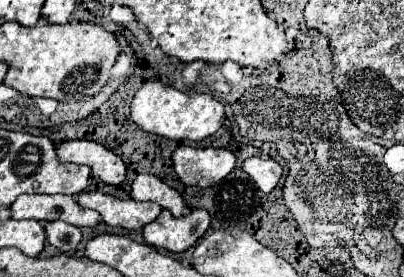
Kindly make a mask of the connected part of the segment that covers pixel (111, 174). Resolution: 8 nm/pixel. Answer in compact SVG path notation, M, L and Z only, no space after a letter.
M66 140L58 148L58 158L62 162L74 162L74 164L86 164L86 166L90 166L92 168L92 174L96 178L100 178L102 182L106 182L106 184L118 186L126 178L126 164L122 162L122 158L116 156L112 150L108 150L106 146L102 146L96 140Z

